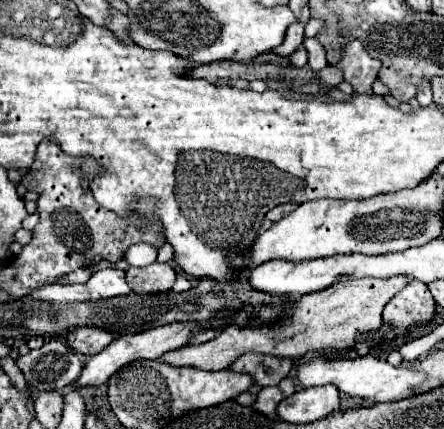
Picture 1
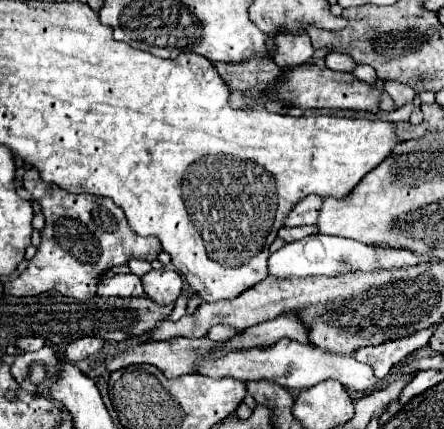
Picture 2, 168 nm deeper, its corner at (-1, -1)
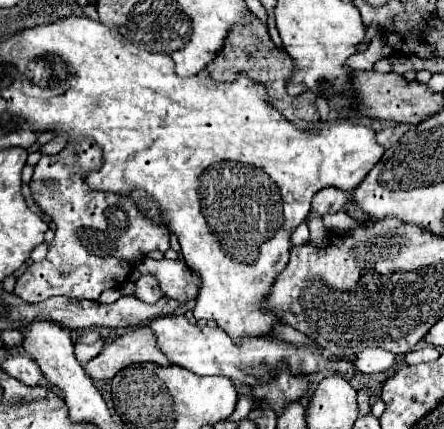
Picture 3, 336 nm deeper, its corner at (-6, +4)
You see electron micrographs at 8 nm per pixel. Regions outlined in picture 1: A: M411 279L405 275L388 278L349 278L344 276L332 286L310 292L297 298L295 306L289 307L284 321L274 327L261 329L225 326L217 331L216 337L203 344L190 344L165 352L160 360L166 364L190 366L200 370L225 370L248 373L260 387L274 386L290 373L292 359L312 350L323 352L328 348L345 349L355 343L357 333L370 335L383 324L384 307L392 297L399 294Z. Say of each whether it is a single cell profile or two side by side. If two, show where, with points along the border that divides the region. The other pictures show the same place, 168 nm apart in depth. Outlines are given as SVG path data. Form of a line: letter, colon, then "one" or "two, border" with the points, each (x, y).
A: two, border (291, 359), (286, 356), (272, 355), (270, 353), (245, 351), (228, 368)

